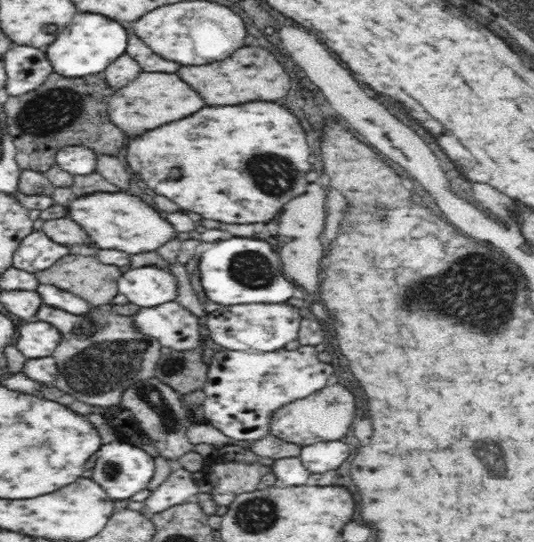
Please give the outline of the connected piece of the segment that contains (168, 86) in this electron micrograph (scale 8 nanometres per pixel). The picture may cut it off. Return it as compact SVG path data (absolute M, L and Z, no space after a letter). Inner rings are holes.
M141 72L137 80L128 82L127 86L117 89L117 92L109 97L108 115L112 122L131 138L161 124L191 116L203 106L203 98L195 90L191 90L189 84L185 84L177 74Z

